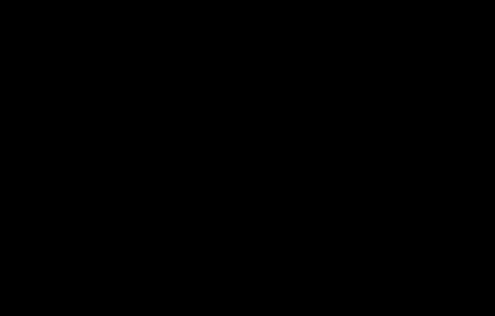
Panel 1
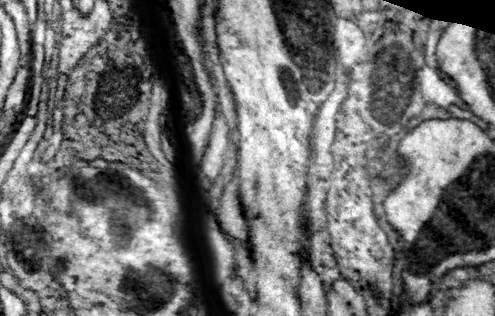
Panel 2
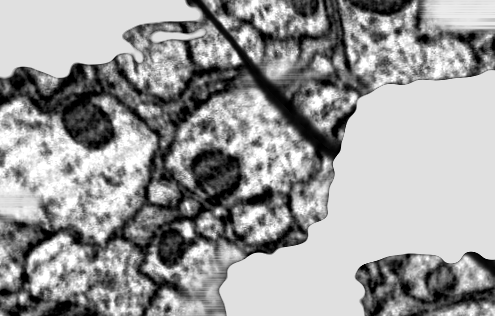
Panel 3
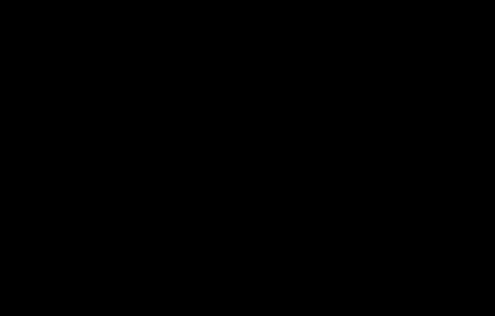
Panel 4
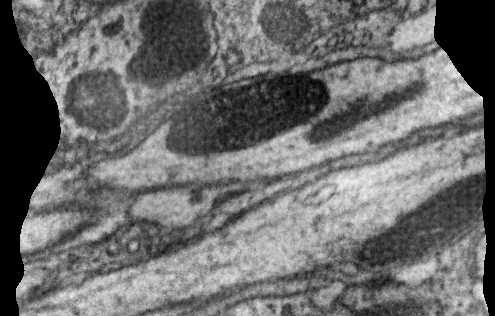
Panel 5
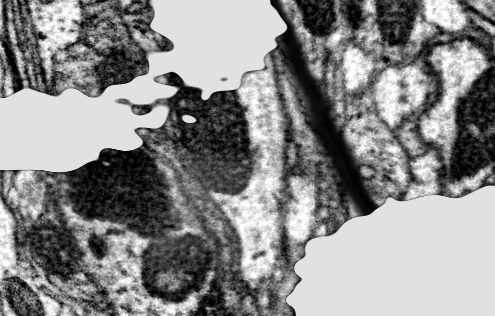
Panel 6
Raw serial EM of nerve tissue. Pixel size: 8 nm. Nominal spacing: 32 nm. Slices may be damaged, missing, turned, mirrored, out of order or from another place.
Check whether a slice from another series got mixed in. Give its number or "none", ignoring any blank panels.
3

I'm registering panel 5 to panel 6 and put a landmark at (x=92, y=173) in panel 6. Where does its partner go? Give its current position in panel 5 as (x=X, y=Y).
(x=184, y=12)

